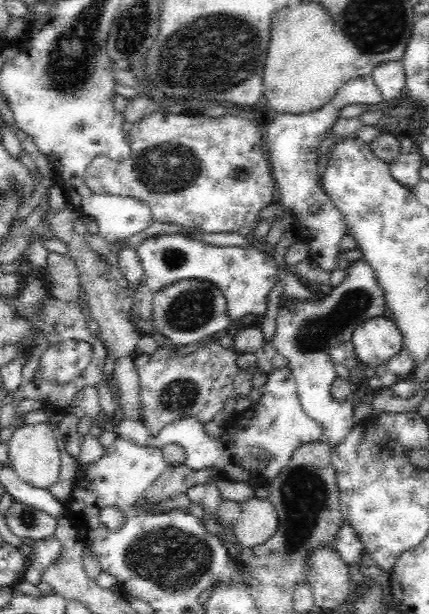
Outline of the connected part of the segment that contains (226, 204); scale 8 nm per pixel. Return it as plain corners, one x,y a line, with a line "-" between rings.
154,113
134,123
132,131
132,155
124,163
108,159
94,159
86,171
86,185
96,195
130,195
150,205
154,221
172,223
196,229
200,233
244,233
260,217
262,209
274,201
276,181
272,165
264,149
262,131
240,117
190,117
190,115
166,115

